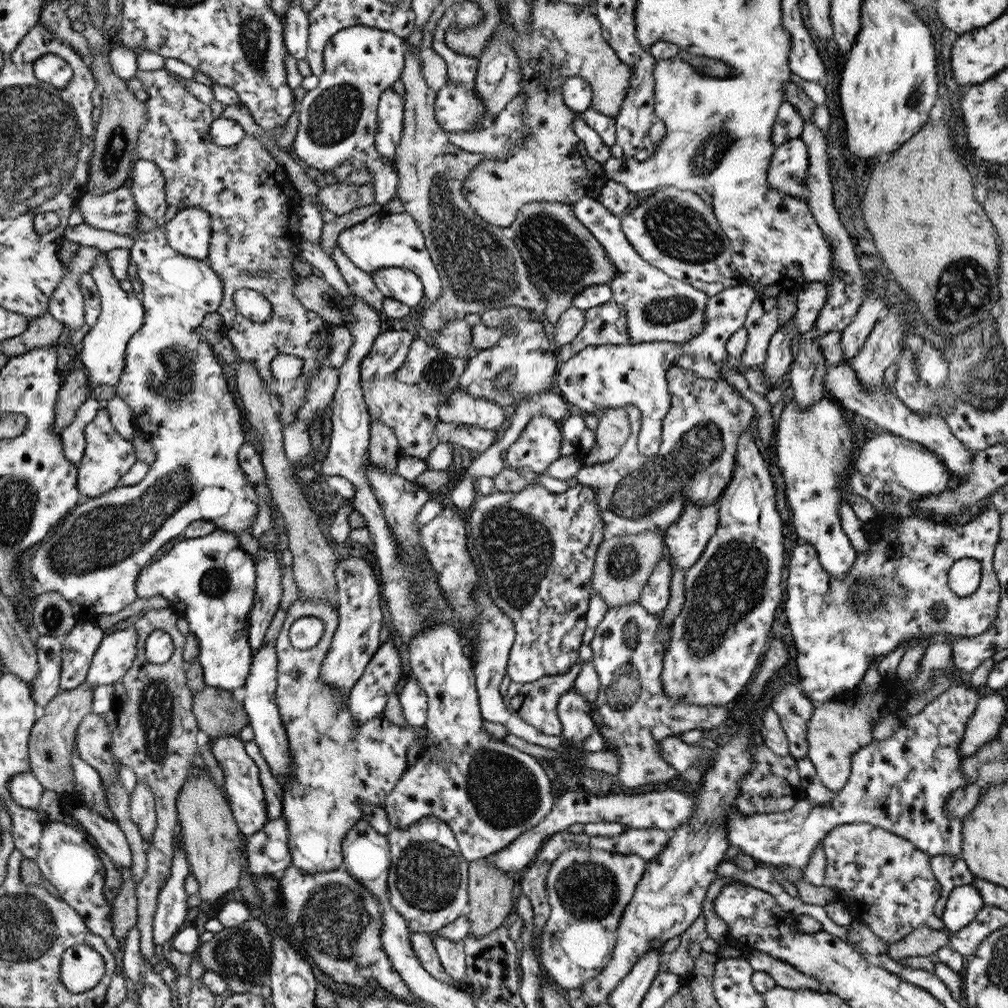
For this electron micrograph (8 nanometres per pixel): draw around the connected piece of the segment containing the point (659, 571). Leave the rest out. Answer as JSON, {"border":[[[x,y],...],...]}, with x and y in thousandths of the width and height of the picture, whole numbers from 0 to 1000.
{"border":[[[659,552],[639,580],[633,597],[648,610],[655,611],[661,605],[665,595],[665,578],[668,563],[662,552]]]}

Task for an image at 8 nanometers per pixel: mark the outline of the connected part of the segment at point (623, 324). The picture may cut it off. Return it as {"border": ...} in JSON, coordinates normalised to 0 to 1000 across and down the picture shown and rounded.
{"border":[[[610,299],[590,304],[580,309],[580,322],[573,333],[563,341],[552,354],[555,358],[573,351],[582,343],[623,342],[622,312]]]}

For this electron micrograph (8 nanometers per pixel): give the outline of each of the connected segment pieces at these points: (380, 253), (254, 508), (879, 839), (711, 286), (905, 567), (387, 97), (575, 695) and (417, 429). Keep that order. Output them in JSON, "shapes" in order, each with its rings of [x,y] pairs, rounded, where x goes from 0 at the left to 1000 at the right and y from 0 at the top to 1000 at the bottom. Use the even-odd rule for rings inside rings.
{"shapes":[[[[403,210],[374,211],[343,226],[335,234],[335,245],[351,261],[365,272],[378,266],[402,266],[412,270],[421,282],[422,294],[427,303],[438,292],[438,278],[431,259],[422,244],[419,229],[413,219]]],[[[158,219],[156,227],[150,230],[143,230],[139,232],[132,244],[128,247],[130,249],[131,262],[135,262],[137,279],[141,282],[141,301],[144,305],[144,316],[139,327],[129,335],[127,343],[125,344],[124,362],[118,377],[115,382],[115,393],[119,394],[123,399],[127,400],[127,403],[131,406],[133,416],[133,424],[135,429],[142,430],[149,439],[151,439],[151,445],[155,449],[154,458],[149,461],[147,470],[143,473],[138,480],[134,482],[116,483],[101,492],[93,495],[85,495],[79,502],[75,502],[69,510],[65,511],[64,517],[62,518],[62,522],[55,526],[55,534],[51,534],[48,538],[43,538],[38,544],[32,556],[28,560],[28,573],[31,578],[29,586],[34,588],[35,595],[41,591],[42,588],[59,587],[70,600],[72,600],[72,606],[74,607],[74,614],[77,617],[93,617],[98,609],[113,609],[124,604],[125,601],[131,600],[136,593],[136,575],[140,572],[140,567],[145,563],[143,560],[149,561],[149,558],[153,556],[153,552],[157,550],[159,544],[163,544],[165,540],[169,540],[171,534],[175,534],[177,530],[183,530],[188,521],[190,521],[192,517],[207,516],[210,517],[216,525],[226,527],[227,529],[246,528],[255,514],[256,508],[256,491],[252,486],[254,482],[248,478],[247,474],[244,474],[244,470],[240,468],[238,455],[235,453],[240,446],[240,442],[243,442],[244,437],[242,437],[242,429],[240,429],[240,411],[238,407],[234,405],[234,399],[230,395],[230,391],[226,389],[224,385],[224,375],[220,371],[220,365],[218,365],[218,359],[216,355],[212,353],[212,347],[210,347],[210,341],[206,341],[204,337],[196,330],[196,323],[200,322],[203,317],[203,313],[209,310],[215,310],[219,304],[220,295],[222,294],[222,280],[219,277],[219,273],[216,269],[211,268],[211,265],[207,263],[205,259],[199,259],[193,256],[187,256],[185,253],[177,252],[172,247],[164,236],[165,230],[163,229],[163,220]]],[[[843,816],[835,817],[826,821],[822,827],[818,830],[815,835],[816,842],[820,851],[820,856],[818,859],[818,874],[817,879],[821,881],[830,881],[833,884],[833,894],[841,901],[843,908],[845,908],[847,914],[852,914],[853,916],[861,918],[861,921],[877,935],[879,938],[887,937],[887,935],[893,935],[897,929],[901,929],[903,925],[909,922],[919,919],[920,921],[931,923],[938,923],[938,918],[935,913],[927,908],[927,899],[931,892],[933,891],[934,877],[931,872],[927,869],[926,863],[924,862],[924,849],[911,843],[911,840],[907,839],[906,835],[899,833],[898,831],[892,830],[890,827],[884,826],[883,824],[877,823],[876,821],[867,819],[866,817],[859,816]]],[[[662,185],[637,201],[629,202],[615,217],[627,247],[663,274],[685,282],[703,295],[739,282],[740,278],[727,262],[725,240],[712,222],[707,203],[700,202],[693,191]]],[[[986,503],[978,505],[976,508],[971,509],[958,519],[954,521],[951,520],[950,522],[946,522],[942,516],[936,519],[927,519],[927,517],[923,517],[917,513],[913,514],[911,512],[907,512],[904,509],[887,511],[884,509],[870,508],[866,515],[856,518],[856,529],[864,540],[862,546],[858,546],[856,550],[851,550],[849,552],[849,557],[847,557],[845,564],[843,564],[843,567],[835,573],[827,573],[817,565],[817,563],[813,561],[811,546],[804,539],[798,538],[796,541],[790,542],[787,548],[788,552],[786,552],[783,562],[784,569],[780,575],[782,592],[778,599],[778,605],[780,607],[780,611],[782,611],[782,617],[784,617],[784,627],[786,627],[788,641],[791,645],[789,655],[793,671],[792,680],[800,689],[800,692],[803,692],[807,698],[813,699],[819,695],[825,695],[828,692],[834,691],[840,687],[847,685],[851,679],[854,678],[858,667],[861,665],[862,659],[865,656],[870,656],[871,653],[875,653],[877,650],[883,649],[883,647],[885,647],[885,645],[890,641],[905,641],[911,637],[915,637],[915,635],[923,638],[924,633],[931,628],[942,628],[948,631],[954,630],[957,632],[964,632],[983,626],[986,621],[985,617],[989,615],[989,604],[991,597],[993,596],[993,587],[990,582],[989,571],[985,563],[985,553],[989,538],[991,537],[992,519],[993,508],[988,506]],[[954,554],[965,554],[974,560],[974,571],[971,582],[962,591],[956,593],[952,593],[950,590],[946,589],[943,586],[943,583],[940,582],[939,578],[942,563],[948,557]],[[928,599],[934,599],[934,601],[936,601],[936,605],[938,605],[934,614],[928,614],[926,611],[926,603],[928,603]]],[[[389,87],[379,92],[374,108],[372,146],[382,159],[392,160],[393,148],[400,130],[400,97]]],[[[569,681],[555,692],[552,710],[559,720],[557,730],[565,738],[575,740],[589,725],[588,698],[584,697]]],[[[412,336],[408,341],[401,361],[379,377],[358,378],[366,412],[391,428],[401,453],[422,456],[436,440],[433,422],[437,420],[435,404],[455,383],[456,374],[463,362],[460,354],[451,354],[421,336]]]]}

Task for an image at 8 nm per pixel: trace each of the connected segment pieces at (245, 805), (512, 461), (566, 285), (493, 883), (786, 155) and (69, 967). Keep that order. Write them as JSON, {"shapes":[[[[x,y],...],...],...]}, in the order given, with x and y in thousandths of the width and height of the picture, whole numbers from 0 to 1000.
{"shapes":[[[[236,730],[214,731],[210,734],[209,744],[222,767],[227,800],[239,820],[239,826],[247,830],[255,826],[267,813],[266,797],[263,795],[263,785],[259,779],[258,762],[245,747],[243,736]]],[[[529,413],[520,424],[514,436],[500,448],[500,458],[503,464],[524,464],[533,470],[539,470],[548,458],[557,454],[558,441],[557,420],[543,413]]],[[[524,200],[515,207],[503,230],[516,249],[528,278],[543,298],[539,307],[546,321],[551,322],[558,312],[568,304],[569,295],[578,286],[604,282],[614,272],[595,240],[571,216],[568,203]]],[[[474,853],[465,858],[464,887],[466,906],[463,911],[466,915],[464,928],[468,927],[472,933],[482,931],[488,923],[496,921],[506,908],[510,899],[508,883],[513,870],[496,863],[488,854]]],[[[794,137],[783,139],[768,148],[761,180],[765,186],[778,192],[800,199],[800,174],[803,153],[799,141]]],[[[87,938],[73,938],[62,947],[62,976],[73,986],[94,980],[104,964],[103,951]]]]}

